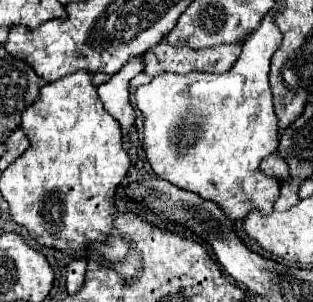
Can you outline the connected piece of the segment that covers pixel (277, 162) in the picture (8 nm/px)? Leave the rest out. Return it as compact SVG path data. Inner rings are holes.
M277 152L271 154L271 156L267 156L267 158L263 160L261 170L263 170L265 174L269 174L269 176L281 180L281 182L283 182L283 180L289 180L287 164L285 164L285 160L281 160L281 156L277 156Z

